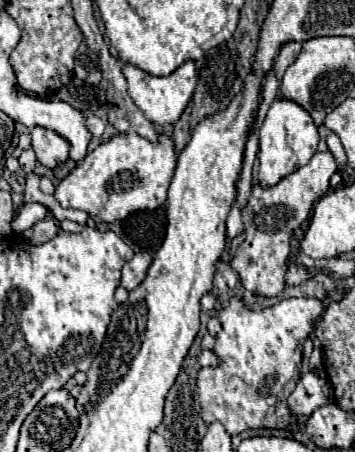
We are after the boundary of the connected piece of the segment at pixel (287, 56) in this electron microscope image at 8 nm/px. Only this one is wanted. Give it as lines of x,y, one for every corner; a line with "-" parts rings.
287,43
287,45
281,49
279,57
275,59
275,67
273,67
277,79
281,79
281,77
285,75
287,67
297,59
299,53
301,53
301,43

